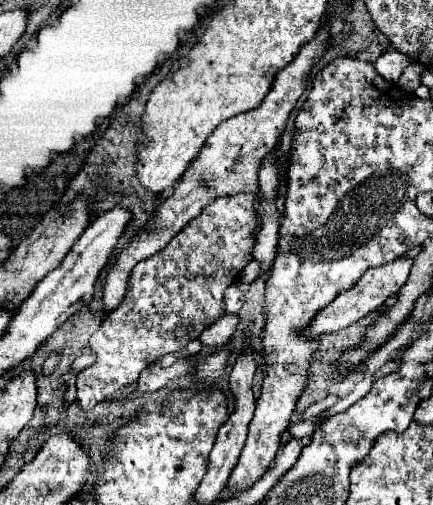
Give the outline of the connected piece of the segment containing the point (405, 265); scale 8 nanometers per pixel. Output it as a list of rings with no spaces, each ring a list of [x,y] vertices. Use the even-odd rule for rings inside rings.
[[[398,257],[398,259],[394,259],[394,261],[390,261],[390,263],[382,265],[382,267],[372,267],[370,271],[366,271],[366,273],[362,275],[362,279],[358,279],[356,285],[352,285],[350,289],[342,291],[328,307],[324,307],[324,309],[318,311],[318,315],[314,317],[314,321],[306,327],[306,335],[308,335],[310,339],[316,339],[316,337],[320,337],[322,333],[338,331],[338,329],[342,329],[342,327],[348,327],[350,323],[354,323],[354,321],[366,317],[368,313],[374,313],[374,311],[378,311],[380,307],[384,307],[386,301],[388,301],[392,295],[396,295],[396,293],[400,291],[400,287],[406,283],[406,279],[408,279],[408,275],[410,275],[410,269],[412,269],[412,263],[414,263],[414,259]]]

